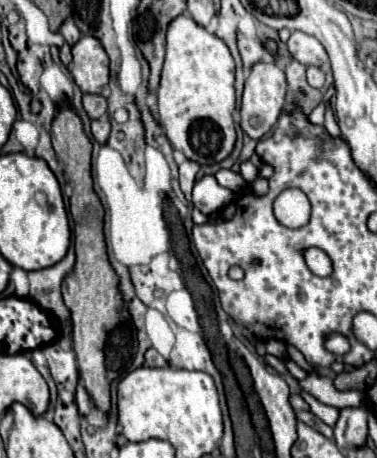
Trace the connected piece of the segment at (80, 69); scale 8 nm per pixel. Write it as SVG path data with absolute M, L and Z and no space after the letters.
M82 36L78 44L72 46L72 64L68 66L68 70L72 72L74 82L84 94L102 94L102 88L108 84L108 58L100 42L92 36Z

